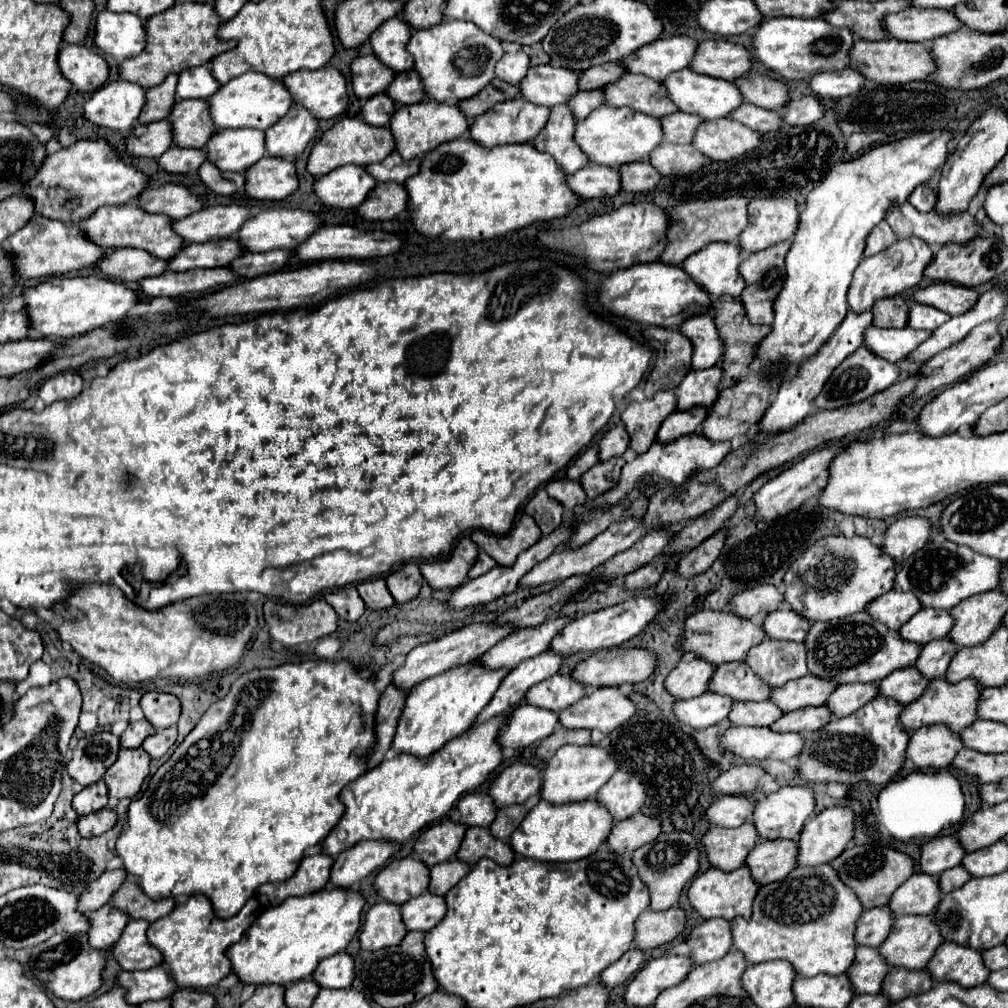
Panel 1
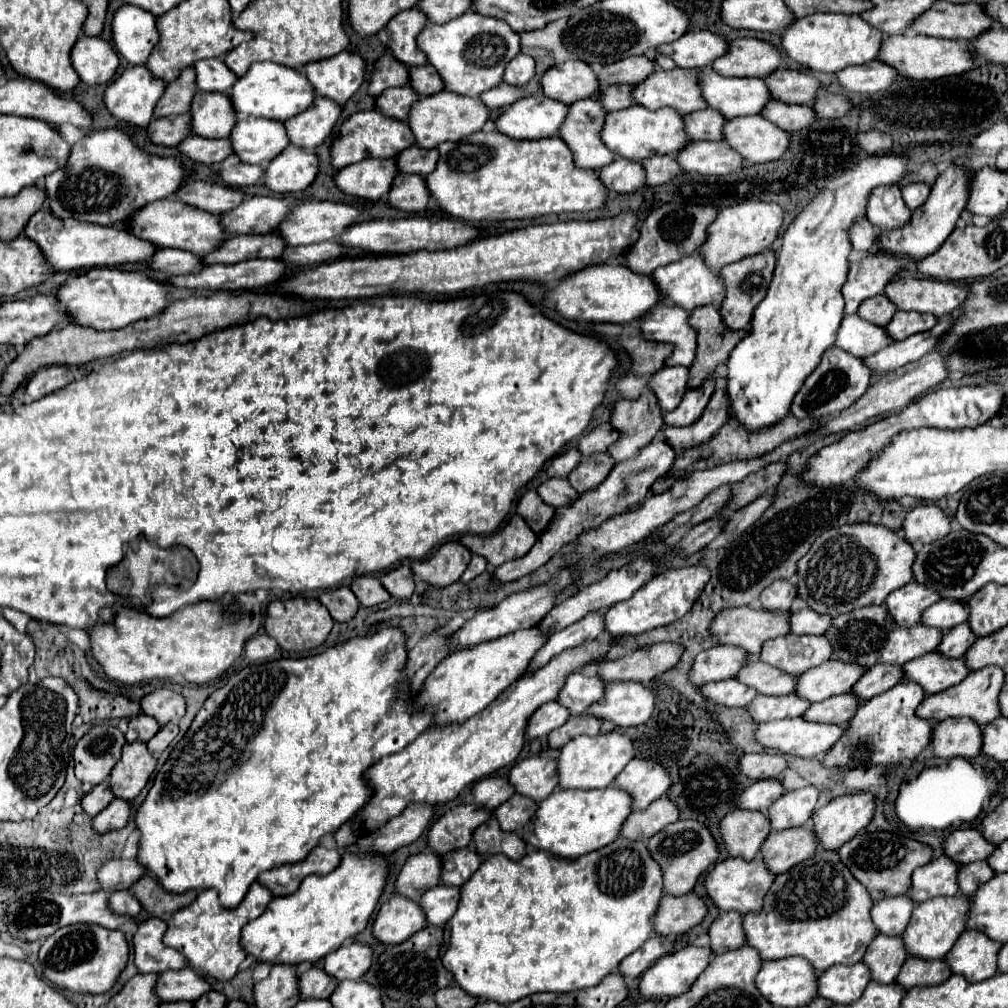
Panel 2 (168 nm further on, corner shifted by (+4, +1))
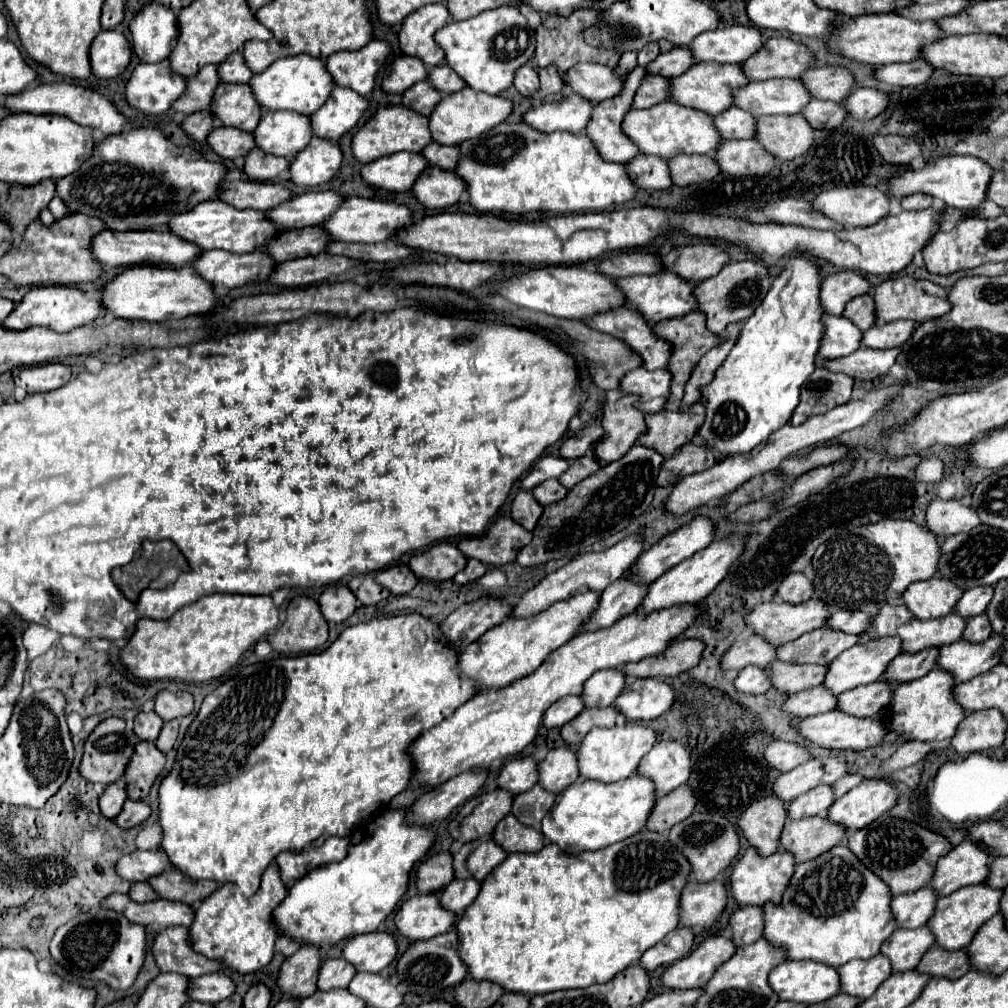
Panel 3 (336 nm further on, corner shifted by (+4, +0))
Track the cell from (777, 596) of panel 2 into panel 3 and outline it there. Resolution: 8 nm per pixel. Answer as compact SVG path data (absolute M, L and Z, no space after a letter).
M789 574L783 578L783 582L779 584L779 590L777 590L777 596L783 600L783 602L789 602L789 604L799 604L799 602L805 602L813 596L813 586L811 586L811 580L805 576L805 574Z

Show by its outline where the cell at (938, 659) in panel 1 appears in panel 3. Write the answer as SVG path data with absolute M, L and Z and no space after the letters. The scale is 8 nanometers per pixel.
M979 614L971 620L967 620L967 628L963 632L963 640L971 642L971 644L981 644L991 636L991 624L987 620L985 614Z

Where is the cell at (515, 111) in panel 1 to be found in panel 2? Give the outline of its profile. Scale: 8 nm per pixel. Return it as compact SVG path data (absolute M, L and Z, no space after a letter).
M539 93L513 103L495 123L497 131L503 131L513 139L543 139L559 133L567 113L569 105Z

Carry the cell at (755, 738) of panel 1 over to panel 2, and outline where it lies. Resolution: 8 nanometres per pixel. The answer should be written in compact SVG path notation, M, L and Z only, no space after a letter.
M793 717L759 723L757 741L787 755L823 757L843 737L843 733L845 727L835 723L817 723L803 717Z

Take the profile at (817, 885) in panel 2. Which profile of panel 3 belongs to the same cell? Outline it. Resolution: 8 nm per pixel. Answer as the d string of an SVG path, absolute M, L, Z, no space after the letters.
M835 846L829 852L821 854L815 860L797 864L795 874L791 876L781 904L765 904L763 906L763 938L773 948L783 948L787 960L815 960L833 968L847 964L849 960L873 958L879 954L881 944L891 936L897 928L891 918L891 896L889 888L869 872L847 846Z

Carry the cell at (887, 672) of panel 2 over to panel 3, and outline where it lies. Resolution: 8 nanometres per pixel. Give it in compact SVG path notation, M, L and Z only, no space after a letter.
M925 648L917 654L899 654L889 666L887 672L881 676L889 684L901 684L915 678L925 676L929 670L935 668L937 648Z

